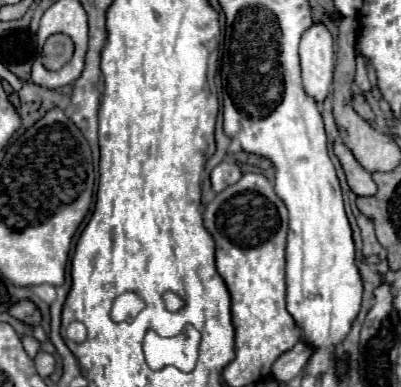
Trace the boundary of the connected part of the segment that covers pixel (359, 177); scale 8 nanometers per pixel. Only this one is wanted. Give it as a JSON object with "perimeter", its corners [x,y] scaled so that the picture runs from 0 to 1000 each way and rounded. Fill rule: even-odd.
{"perimeter":[[[838,362],[833,367],[833,398],[843,403],[853,434],[858,434],[858,450],[863,450],[863,465],[868,465],[868,481],[873,491],[888,501],[888,506],[928,506],[938,496],[938,475],[923,455],[918,439],[908,439],[888,408],[878,403],[878,393],[863,382],[863,372],[853,362]]]}

